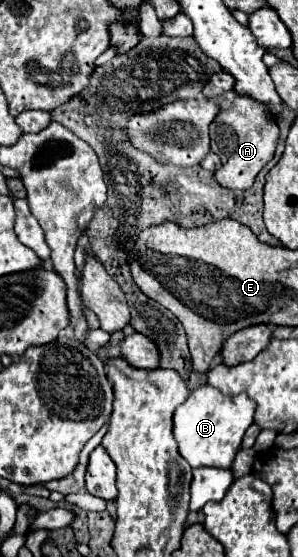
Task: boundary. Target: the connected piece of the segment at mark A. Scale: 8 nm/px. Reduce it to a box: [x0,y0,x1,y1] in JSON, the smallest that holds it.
[211,95,279,189]

